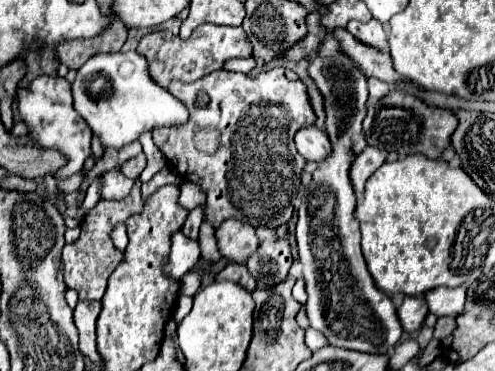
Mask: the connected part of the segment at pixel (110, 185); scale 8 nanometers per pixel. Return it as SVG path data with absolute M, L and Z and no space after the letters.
M111 169L103 173L103 187L101 197L103 199L125 199L135 185L135 179L125 177L119 169Z

